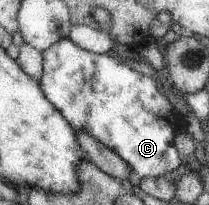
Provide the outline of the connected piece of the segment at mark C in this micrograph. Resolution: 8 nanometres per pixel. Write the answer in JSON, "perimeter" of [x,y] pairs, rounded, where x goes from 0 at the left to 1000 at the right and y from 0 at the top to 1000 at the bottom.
{"perimeter":[[[321,176],[239,220],[211,254],[215,317],[196,390],[220,478],[292,546],[354,629],[440,659],[502,717],[541,732],[675,873],[679,863],[775,863],[794,839],[856,829],[847,732],[828,698],[837,644],[890,639],[880,595],[804,483],[785,478],[727,380],[699,380],[603,312],[565,302],[507,259],[435,259],[373,234]]]}

